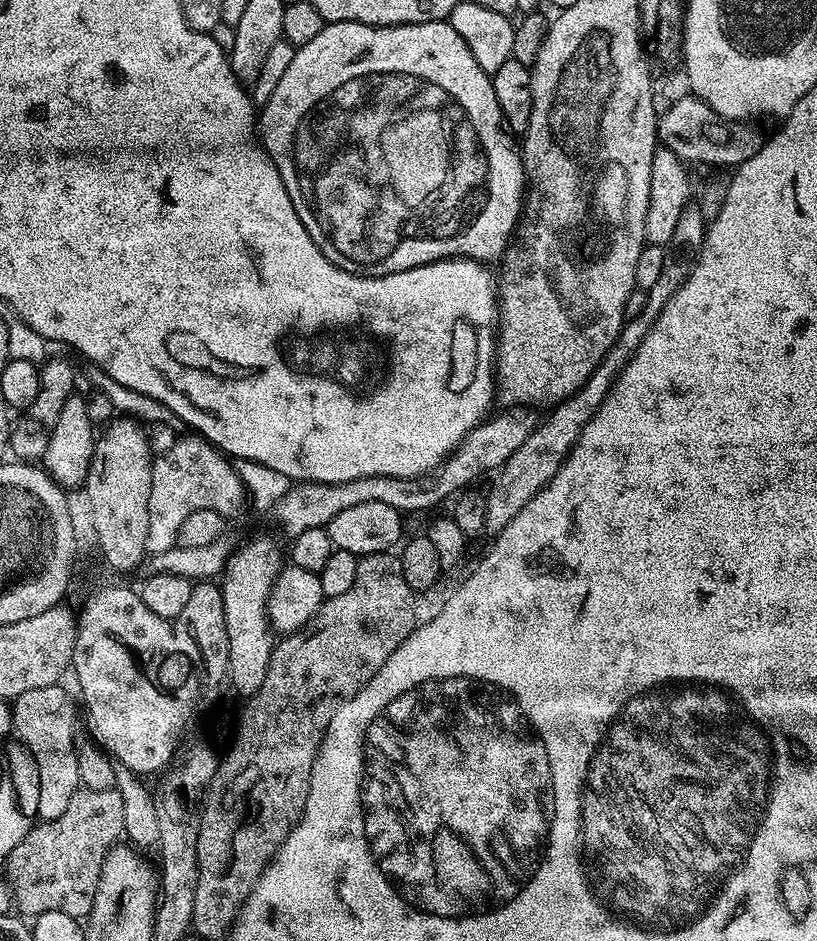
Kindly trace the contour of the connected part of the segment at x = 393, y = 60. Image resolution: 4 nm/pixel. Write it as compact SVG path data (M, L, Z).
M334 20L325 23L322 31L311 42L306 42L306 46L296 49L294 62L290 62L290 70L286 70L286 74L282 74L282 82L278 82L278 86L274 86L274 94L270 94L270 98L262 105L262 111L258 116L258 135L286 186L286 194L290 194L290 202L294 202L294 210L298 214L302 226L306 226L310 238L314 238L318 250L322 250L322 254L326 254L326 258L330 258L330 262L334 266L352 272L355 276L385 276L395 272L405 272L423 264L433 264L435 260L451 260L453 258L463 258L475 262L489 262L488 260L492 259L495 261L497 258L503 257L522 219L522 209L526 199L526 177L521 149L518 147L517 141L516 144L512 141L515 140L513 133L508 131L504 123L504 115L498 106L498 98L494 95L491 75L484 72L482 66L478 66L478 62L474 62L474 54L470 54L470 46L466 46L466 42L462 42L458 30L454 30L454 26L450 26L447 20L431 20L421 24L389 24L387 26L363 24L353 20Z

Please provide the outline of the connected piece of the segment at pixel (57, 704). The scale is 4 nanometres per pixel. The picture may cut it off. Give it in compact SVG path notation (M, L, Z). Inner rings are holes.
M55 683L26 690L26 694L17 696L10 704L12 728L36 763L36 812L40 820L59 818L66 806L70 806L70 798L82 787L78 778L78 758L74 754L74 738L78 731L76 704L71 694L60 687Z

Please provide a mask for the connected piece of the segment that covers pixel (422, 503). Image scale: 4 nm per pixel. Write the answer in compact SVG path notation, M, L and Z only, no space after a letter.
M510 410L508 412L510 413L498 416L494 420L491 420L491 418L485 419L483 422L477 424L476 427L468 431L462 440L458 442L456 448L453 449L451 453L449 453L447 459L444 460L444 462L440 464L439 467L437 467L431 474L421 474L411 478L405 478L403 476L367 476L366 478L351 480L345 484L313 484L311 482L293 483L286 492L285 496L280 498L280 500L275 504L274 514L276 514L276 520L278 523L280 523L281 530L285 532L285 537L291 538L293 536L297 536L298 534L302 534L306 530L314 530L315 528L325 527L328 525L328 523L330 523L330 521L332 521L334 514L338 514L341 512L341 510L346 510L350 506L358 506L358 502L386 502L386 506L394 506L402 514L408 514L408 512L420 512L423 510L423 508L432 508L435 506L435 504L442 503L444 499L445 503L445 501L447 501L449 498L455 496L456 493L460 491L460 489L475 485L477 483L476 479L478 479L479 476L483 474L483 472L489 472L489 474L492 474L499 470L500 467L502 467L502 465L506 462L506 458L510 458L510 454L514 454L514 450L518 450L518 446L522 446L522 442L526 442L526 438L530 438L530 434L532 433L534 427L534 419L532 420L531 414L528 413L531 411Z

